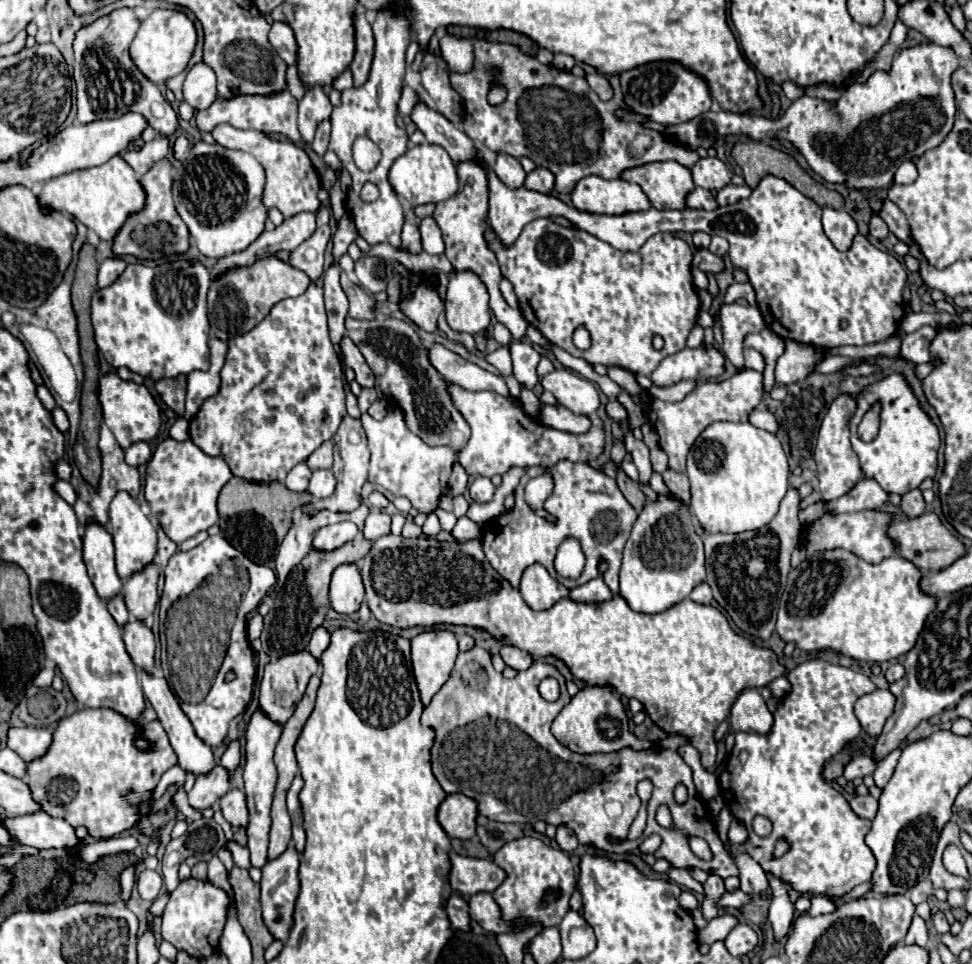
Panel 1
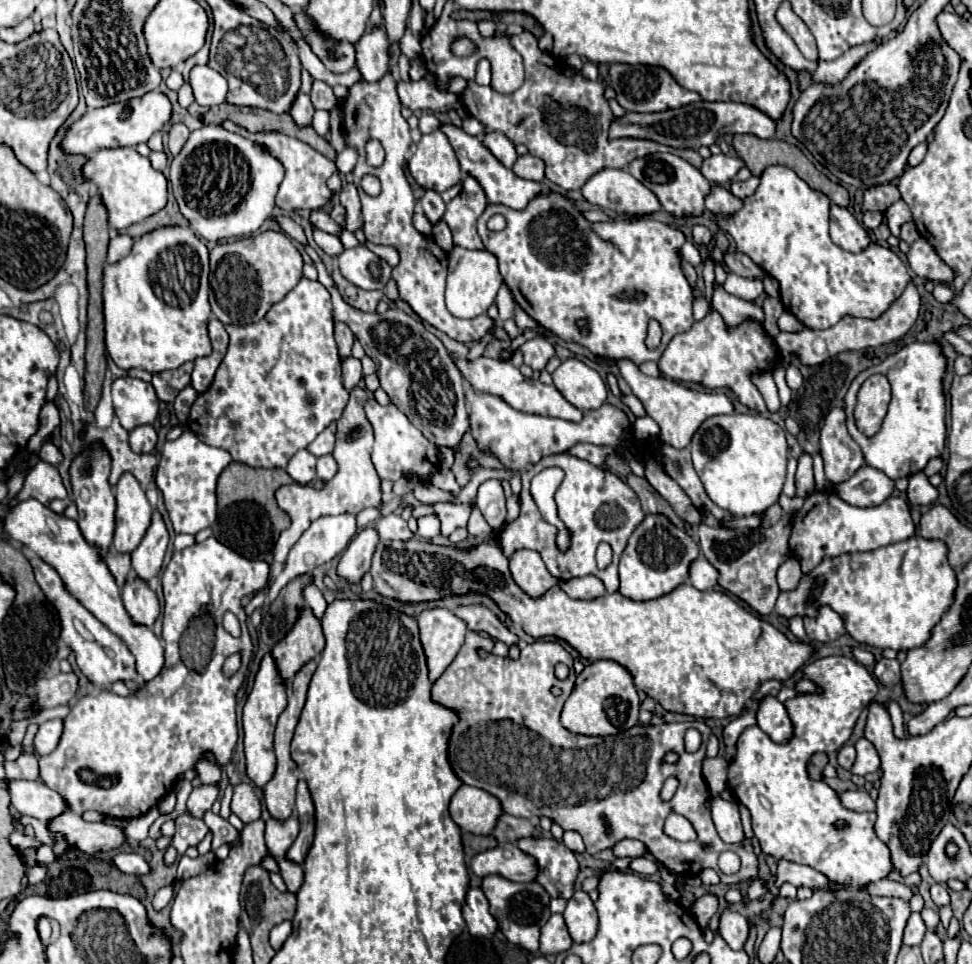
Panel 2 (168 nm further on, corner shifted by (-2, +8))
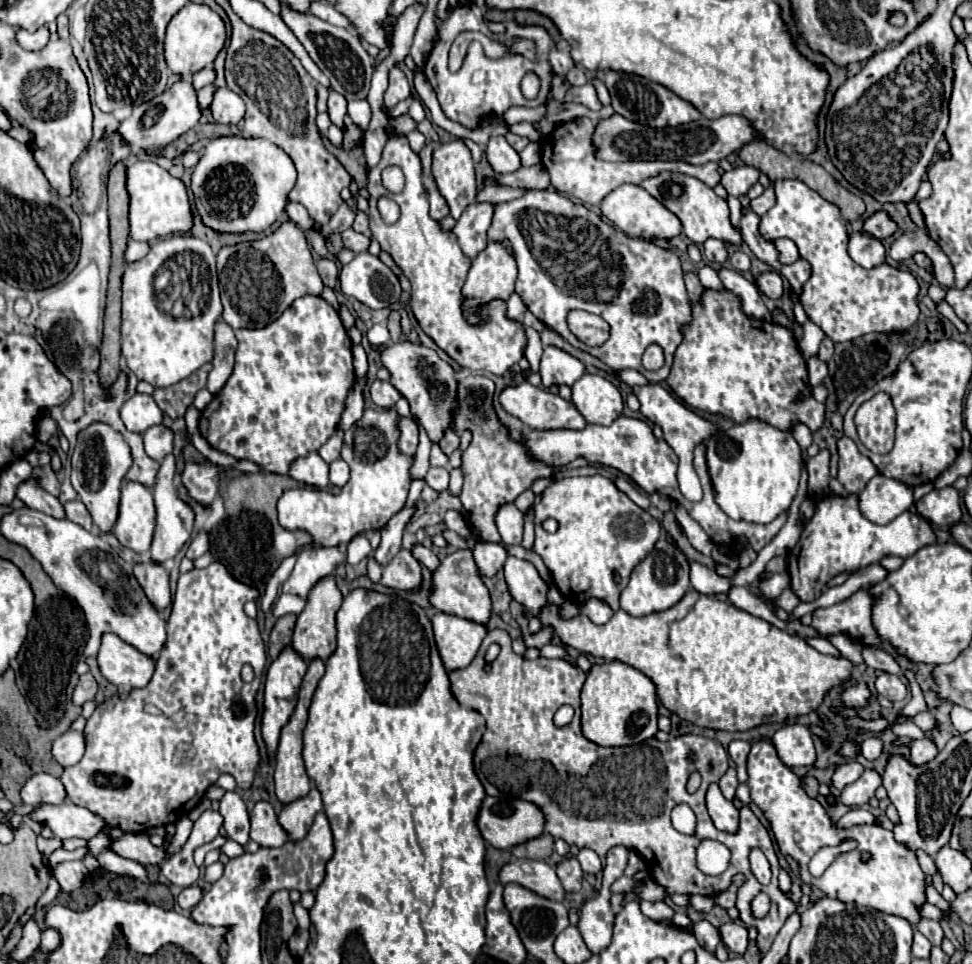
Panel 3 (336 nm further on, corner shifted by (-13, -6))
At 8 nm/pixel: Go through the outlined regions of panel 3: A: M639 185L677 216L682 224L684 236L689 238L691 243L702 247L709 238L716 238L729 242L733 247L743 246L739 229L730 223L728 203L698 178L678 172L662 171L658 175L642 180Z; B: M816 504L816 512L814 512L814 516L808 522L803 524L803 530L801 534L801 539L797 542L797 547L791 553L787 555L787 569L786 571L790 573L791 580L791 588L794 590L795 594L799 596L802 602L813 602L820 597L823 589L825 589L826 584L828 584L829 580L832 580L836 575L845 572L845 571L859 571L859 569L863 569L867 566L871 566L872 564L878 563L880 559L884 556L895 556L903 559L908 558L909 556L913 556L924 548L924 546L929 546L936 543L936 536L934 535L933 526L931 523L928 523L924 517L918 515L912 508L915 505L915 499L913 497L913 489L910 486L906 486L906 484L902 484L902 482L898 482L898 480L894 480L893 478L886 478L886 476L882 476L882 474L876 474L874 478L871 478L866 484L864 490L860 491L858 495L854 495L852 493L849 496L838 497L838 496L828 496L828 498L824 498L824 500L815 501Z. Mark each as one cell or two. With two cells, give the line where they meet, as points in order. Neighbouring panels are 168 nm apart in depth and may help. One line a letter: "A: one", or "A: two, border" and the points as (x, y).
A: one
B: two, border (857, 495), (859, 511), (875, 523), (887, 523), (903, 511), (912, 509)

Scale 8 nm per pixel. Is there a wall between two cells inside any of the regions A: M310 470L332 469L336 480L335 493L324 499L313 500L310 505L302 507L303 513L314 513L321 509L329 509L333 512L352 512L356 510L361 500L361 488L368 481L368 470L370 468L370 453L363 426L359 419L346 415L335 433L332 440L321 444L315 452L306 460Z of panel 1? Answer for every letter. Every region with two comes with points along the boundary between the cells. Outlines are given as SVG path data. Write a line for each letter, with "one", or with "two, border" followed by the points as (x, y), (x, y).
A: two, border (332, 440), (333, 454), (332, 468)

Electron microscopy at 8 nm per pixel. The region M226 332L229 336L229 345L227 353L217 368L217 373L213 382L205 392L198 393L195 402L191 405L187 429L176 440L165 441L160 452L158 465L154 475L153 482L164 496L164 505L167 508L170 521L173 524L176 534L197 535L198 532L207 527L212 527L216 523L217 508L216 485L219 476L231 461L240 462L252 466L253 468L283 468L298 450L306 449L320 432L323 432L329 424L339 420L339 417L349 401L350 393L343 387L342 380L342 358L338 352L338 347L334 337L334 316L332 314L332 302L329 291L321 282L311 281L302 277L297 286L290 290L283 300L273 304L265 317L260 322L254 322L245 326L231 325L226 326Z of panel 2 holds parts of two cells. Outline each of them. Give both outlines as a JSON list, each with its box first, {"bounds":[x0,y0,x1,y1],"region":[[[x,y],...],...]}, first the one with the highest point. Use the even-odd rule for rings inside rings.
[{"bounds":[187,277,350,468],"region":[[[302,277],[297,286],[290,290],[283,300],[273,304],[265,317],[260,322],[254,322],[245,326],[231,325],[226,326],[226,332],[229,336],[229,345],[227,353],[217,368],[217,373],[213,382],[205,392],[198,393],[195,402],[191,405],[187,429],[195,433],[195,436],[216,448],[227,450],[233,457],[234,462],[240,462],[252,466],[253,468],[283,468],[298,450],[306,449],[320,432],[323,432],[329,424],[339,420],[339,417],[349,401],[350,393],[343,387],[342,380],[342,358],[338,352],[338,347],[334,337],[334,316],[332,314],[332,302],[329,291],[321,282],[311,281]]]},{"bounds":[153,429,233,535],"region":[[[184,429],[176,440],[165,441],[160,452],[153,482],[164,496],[170,521],[176,534],[197,535],[216,523],[216,485],[233,457],[227,450],[201,442],[195,433]]]}]

